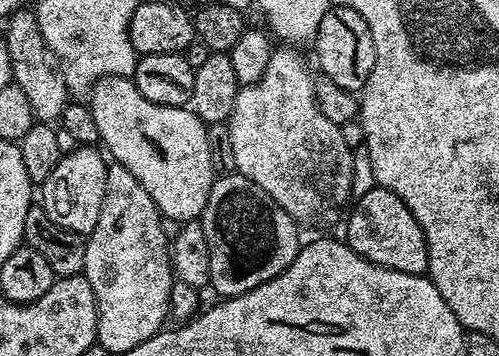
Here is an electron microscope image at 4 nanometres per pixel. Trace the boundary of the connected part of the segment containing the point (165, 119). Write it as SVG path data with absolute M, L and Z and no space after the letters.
M120 76L98 81L88 95L88 105L96 119L101 145L108 154L110 149L109 157L117 165L128 168L128 172L132 172L132 176L136 176L136 180L144 184L144 192L152 196L152 200L158 205L159 214L167 219L175 218L175 223L178 224L201 219L216 177L212 168L212 155L208 152L207 124L185 106L161 106L152 104L152 100L144 100L136 84L131 79Z

